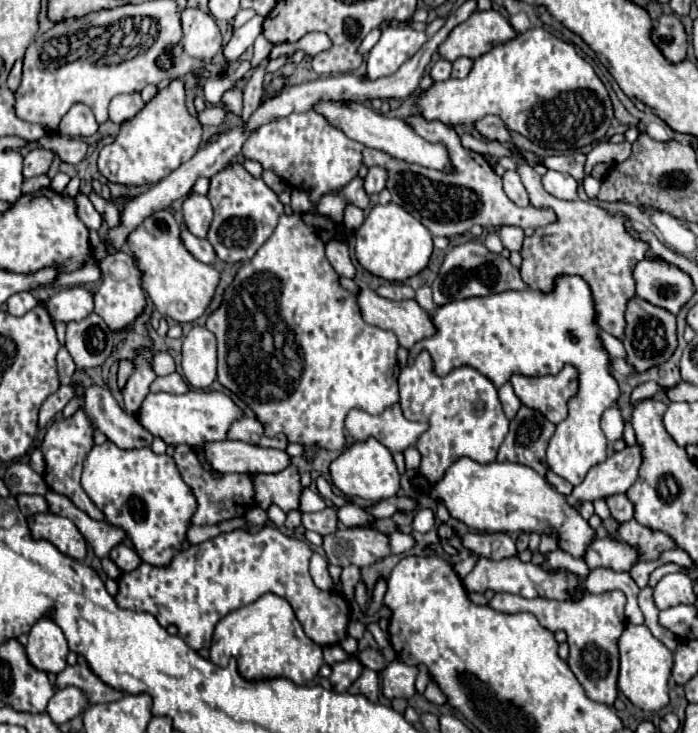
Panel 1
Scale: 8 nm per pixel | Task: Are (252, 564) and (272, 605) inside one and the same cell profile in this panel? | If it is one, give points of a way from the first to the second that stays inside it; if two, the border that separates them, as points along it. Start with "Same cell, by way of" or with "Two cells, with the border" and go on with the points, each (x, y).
Two cells, with the border (232, 612), (237, 608), (251, 604), (251, 602), (260, 598), (263, 594), (273, 593), (289, 602), (297, 620), (299, 620), (303, 627), (303, 631)

